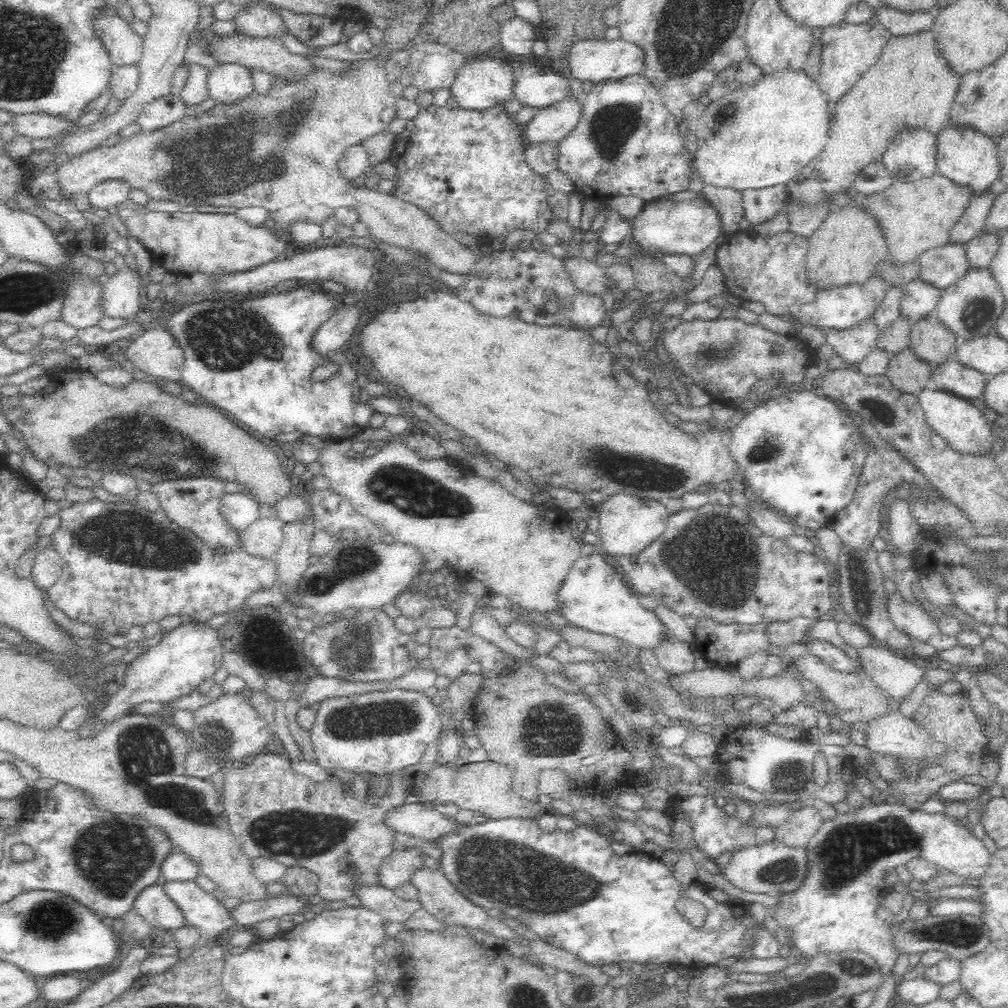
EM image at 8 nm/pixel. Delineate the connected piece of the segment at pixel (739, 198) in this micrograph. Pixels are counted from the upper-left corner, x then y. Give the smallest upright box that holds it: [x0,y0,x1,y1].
[703,181,745,235]

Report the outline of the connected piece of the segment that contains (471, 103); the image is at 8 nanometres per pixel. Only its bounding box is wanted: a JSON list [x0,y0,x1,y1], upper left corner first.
[449,58,515,110]

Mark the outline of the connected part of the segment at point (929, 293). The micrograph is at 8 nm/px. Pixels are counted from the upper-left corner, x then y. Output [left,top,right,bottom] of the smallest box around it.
[901,278,943,321]

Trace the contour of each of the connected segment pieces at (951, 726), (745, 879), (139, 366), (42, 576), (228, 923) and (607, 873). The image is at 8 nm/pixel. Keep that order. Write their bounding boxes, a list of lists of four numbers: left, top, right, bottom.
[[872,685,993,811],[721,838,810,896],[123,326,185,382],[30,544,63,591],[163,881,239,944],[438,818,780,968]]

